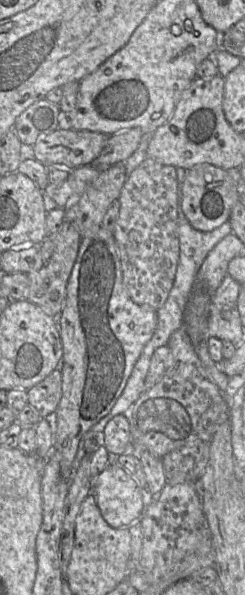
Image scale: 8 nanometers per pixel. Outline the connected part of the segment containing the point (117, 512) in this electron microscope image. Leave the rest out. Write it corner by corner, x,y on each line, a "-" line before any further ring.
114,463
93,480
92,492
102,517
112,528
128,528
139,521
146,509
135,479

